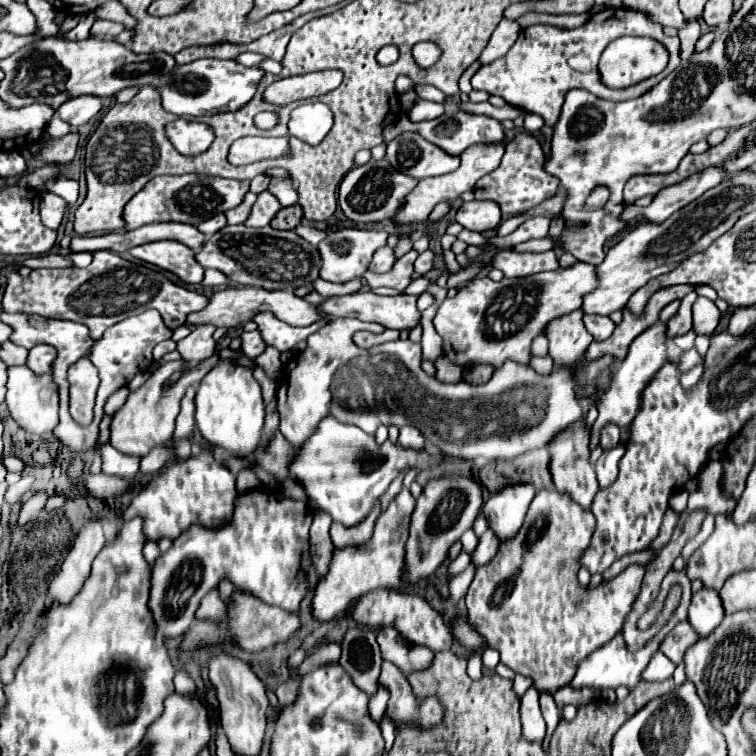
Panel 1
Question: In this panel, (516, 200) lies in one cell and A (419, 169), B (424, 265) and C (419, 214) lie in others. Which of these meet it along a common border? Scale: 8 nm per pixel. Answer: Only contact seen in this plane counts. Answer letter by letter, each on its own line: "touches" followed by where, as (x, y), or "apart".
A: apart
B: apart
C: touches (493, 169)

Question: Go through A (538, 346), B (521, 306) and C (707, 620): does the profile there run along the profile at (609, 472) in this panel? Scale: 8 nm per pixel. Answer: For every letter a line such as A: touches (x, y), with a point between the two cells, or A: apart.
A: apart
B: apart
C: apart

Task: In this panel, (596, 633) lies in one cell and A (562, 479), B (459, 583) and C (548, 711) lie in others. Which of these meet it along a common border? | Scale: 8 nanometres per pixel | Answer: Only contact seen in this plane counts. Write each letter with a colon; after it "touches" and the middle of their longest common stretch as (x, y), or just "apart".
A: touches (571, 498)
B: touches (470, 582)
C: touches (547, 691)

